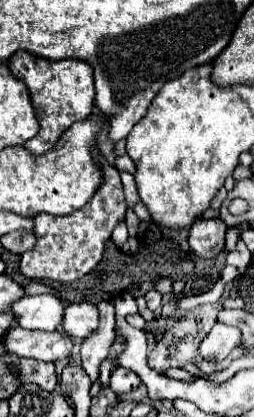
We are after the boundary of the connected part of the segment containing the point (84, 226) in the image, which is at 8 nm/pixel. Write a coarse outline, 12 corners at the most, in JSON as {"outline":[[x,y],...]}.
{"outline":[[119,171],[71,215],[35,217],[25,277],[75,281],[101,261],[127,201]]}

